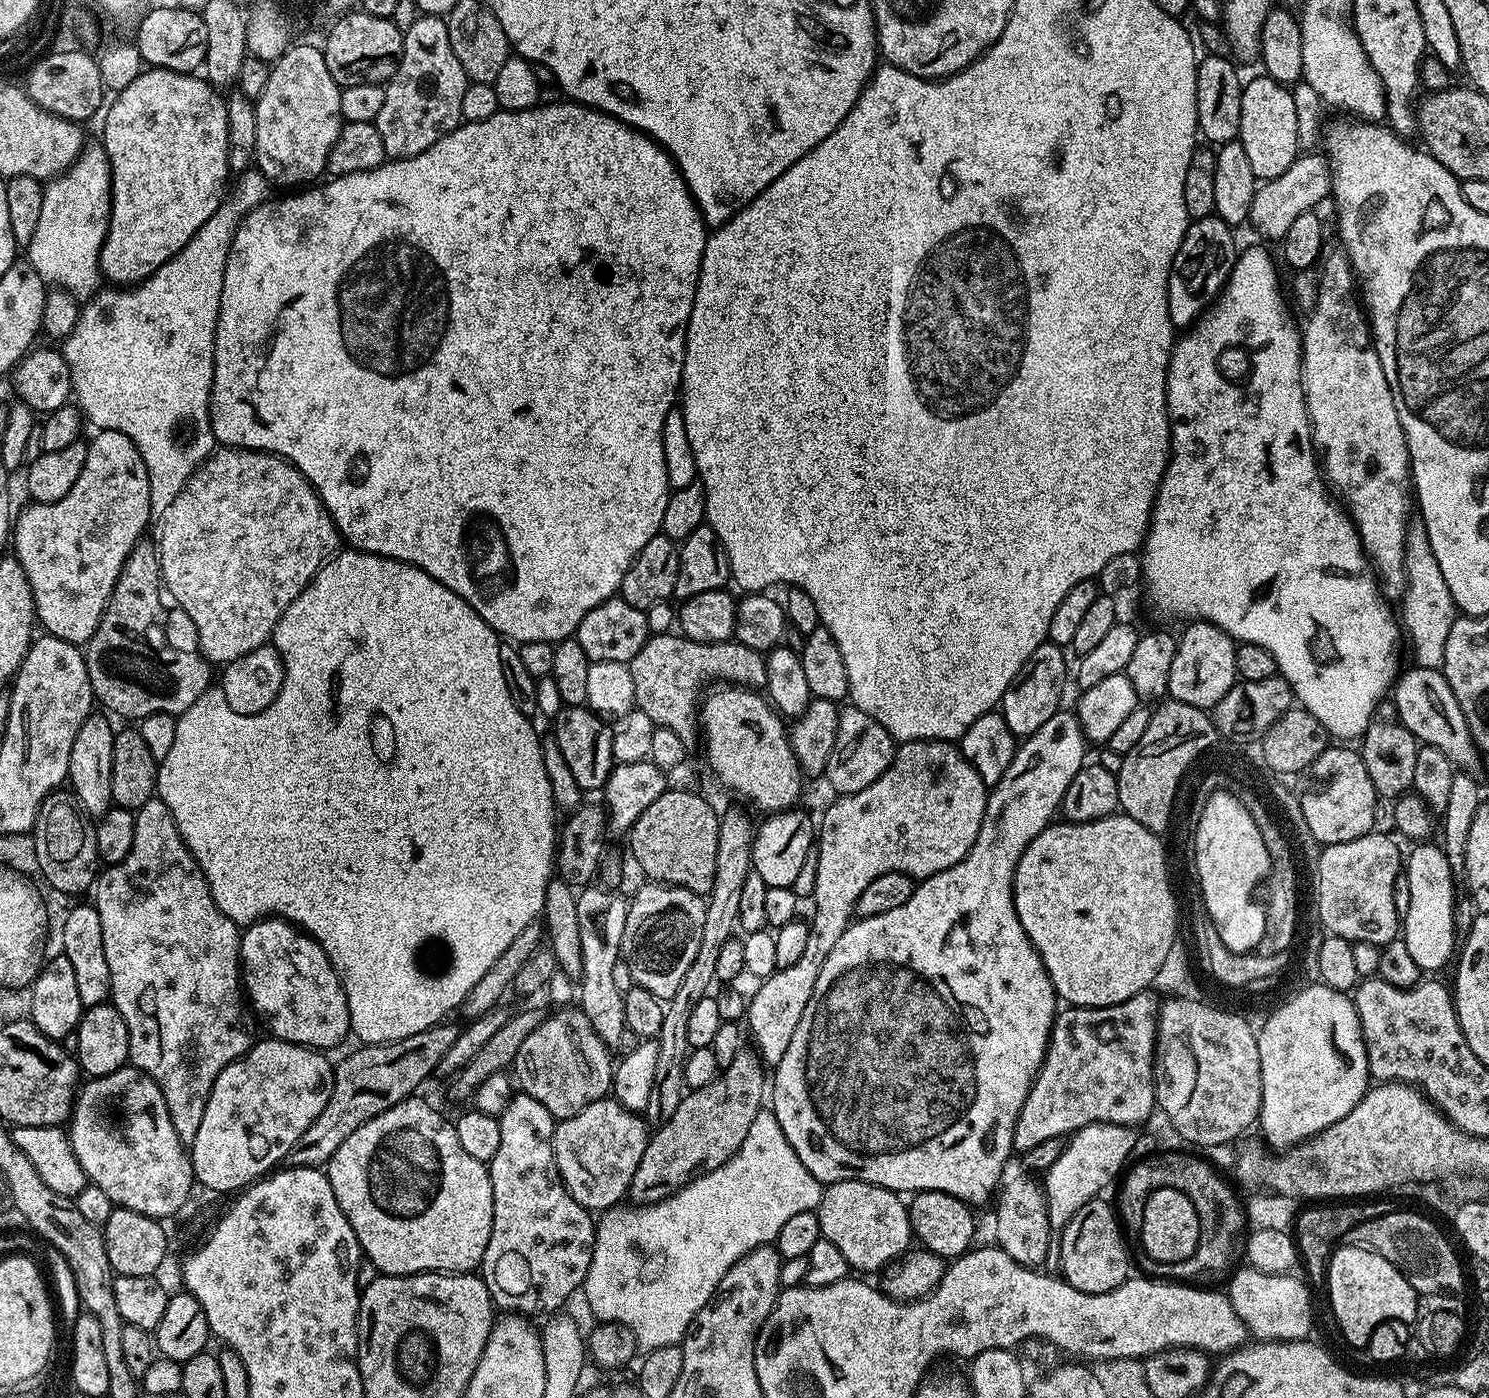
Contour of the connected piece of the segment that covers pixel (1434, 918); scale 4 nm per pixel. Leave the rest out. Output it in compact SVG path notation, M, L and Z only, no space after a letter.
M1417 843L1417 848L1406 856L1406 871L1410 878L1410 910L1406 910L1402 918L1402 939L1414 962L1418 962L1421 973L1436 974L1451 956L1453 959L1458 944L1454 928L1456 884L1453 883L1443 847L1436 845L1435 848L1428 843Z

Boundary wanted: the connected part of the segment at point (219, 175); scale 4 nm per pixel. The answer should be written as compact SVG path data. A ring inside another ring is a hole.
M149 67L147 70L141 71L138 78L134 78L134 82L130 82L130 86L126 86L126 90L115 93L112 105L107 105L104 116L104 137L102 137L102 143L106 154L108 155L108 165L112 168L112 213L108 219L108 234L104 239L104 245L100 251L100 271L105 281L113 280L111 283L116 286L135 286L142 280L148 279L153 276L164 265L167 260L174 258L174 254L178 254L182 250L182 246L186 246L186 242L190 242L190 238L194 238L194 234L198 234L198 230L202 230L202 222L206 222L206 218L210 218L210 214L214 214L214 210L218 210L221 200L226 195L226 185L230 180L230 169L228 166L228 123L226 122L226 106L224 105L225 97L221 95L219 91L213 85L209 84L207 79L201 78L196 74L185 74L183 72L171 72L165 68L153 68Z

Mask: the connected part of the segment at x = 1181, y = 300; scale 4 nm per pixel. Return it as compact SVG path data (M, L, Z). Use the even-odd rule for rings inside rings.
M1215 214L1192 220L1185 227L1182 246L1172 259L1168 279L1168 313L1173 329L1184 330L1195 324L1224 291L1238 255L1232 232L1229 224Z

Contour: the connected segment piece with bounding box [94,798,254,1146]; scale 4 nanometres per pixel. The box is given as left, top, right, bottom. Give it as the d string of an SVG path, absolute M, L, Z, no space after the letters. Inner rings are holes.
M159 798L147 800L142 807L135 809L134 846L130 846L130 854L122 858L122 862L107 865L99 873L94 884L94 907L98 910L98 918L102 918L102 946L106 950L106 966L108 980L112 984L111 1003L122 1014L128 1031L128 1059L131 1067L137 1068L155 1080L162 1090L162 1098L166 1098L166 1110L170 1110L170 1122L174 1122L174 1130L178 1138L186 1146L191 1146L198 1134L198 1126L202 1126L202 1114L206 1110L206 1102L218 1074L226 1070L234 1061L244 1056L252 1047L253 1037L248 1037L248 1028L244 1025L244 1008L242 1003L242 969L240 966L241 929L226 914L218 910L214 898L210 894L208 884L204 880L202 870L197 866L196 859L188 853L184 839L178 834L174 818L168 807Z

